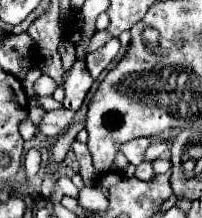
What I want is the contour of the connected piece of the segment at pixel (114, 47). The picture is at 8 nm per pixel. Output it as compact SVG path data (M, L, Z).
M111 39L109 43L105 43L101 49L93 51L87 55L85 63L87 63L87 69L89 69L89 75L91 77L99 77L99 73L115 59L115 55L119 53L119 39Z

